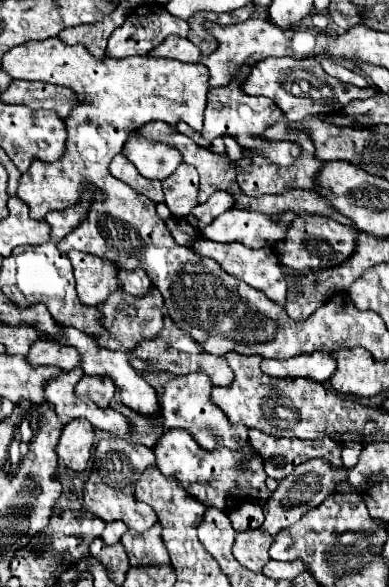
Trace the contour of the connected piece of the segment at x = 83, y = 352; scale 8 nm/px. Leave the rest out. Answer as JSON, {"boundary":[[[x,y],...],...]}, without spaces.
{"boundary":[[[59,325],[59,339],[47,335],[45,331],[41,331],[41,329],[37,329],[37,327],[35,327],[35,331],[37,331],[39,339],[55,339],[55,341],[59,341],[61,345],[75,347],[75,349],[79,351],[79,355],[81,355],[81,367],[83,367],[83,371],[85,371],[87,375],[113,375],[113,381],[115,381],[117,387],[121,389],[121,401],[123,401],[123,405],[127,405],[129,409],[133,409],[133,411],[137,411],[137,413],[141,413],[141,415],[145,415],[145,417],[157,417],[157,415],[159,415],[159,399],[157,399],[155,389],[153,389],[143,377],[137,375],[137,371],[129,365],[125,353],[121,353],[121,351],[115,353],[115,351],[99,349],[93,337],[89,337],[89,335],[85,335],[83,331],[77,331],[77,329],[73,329],[73,327],[63,327],[63,325]]]}

